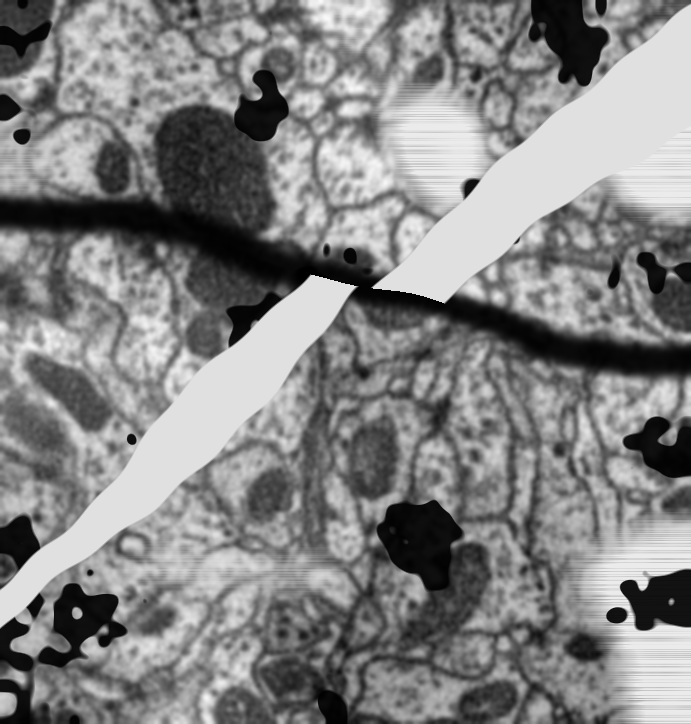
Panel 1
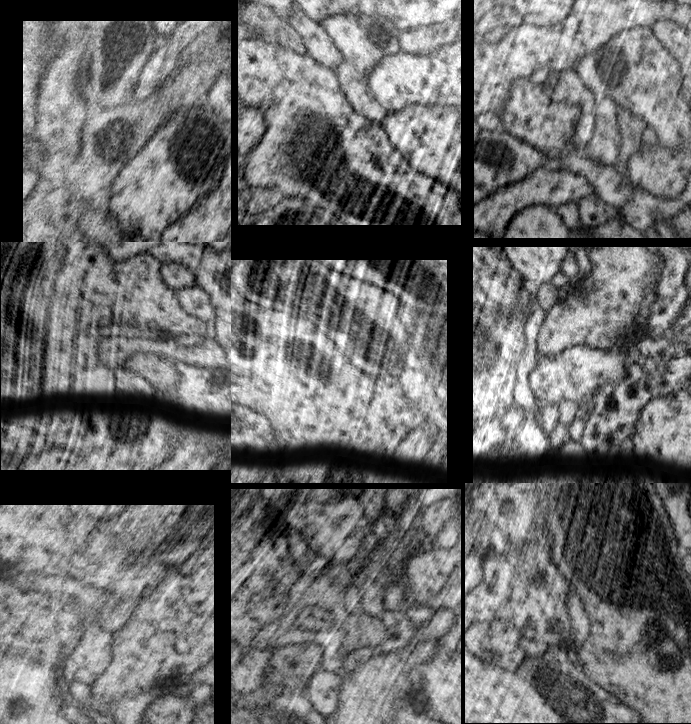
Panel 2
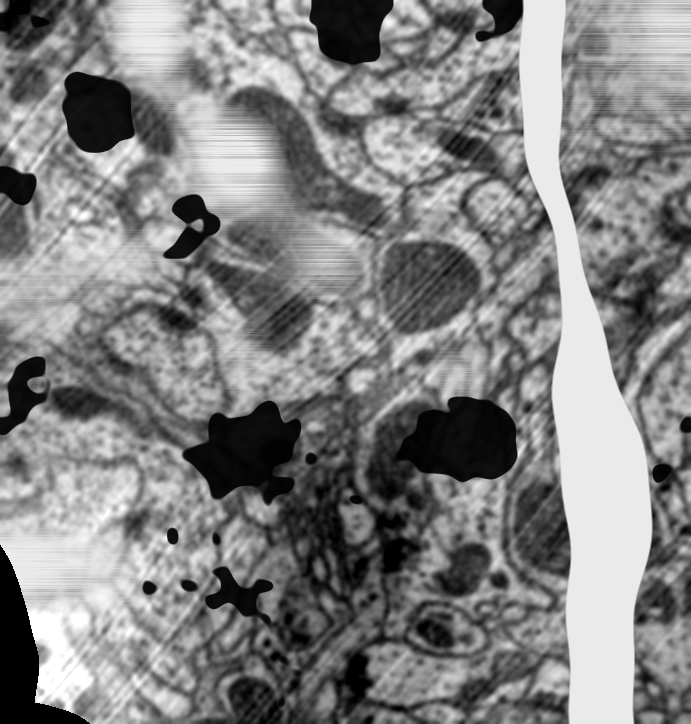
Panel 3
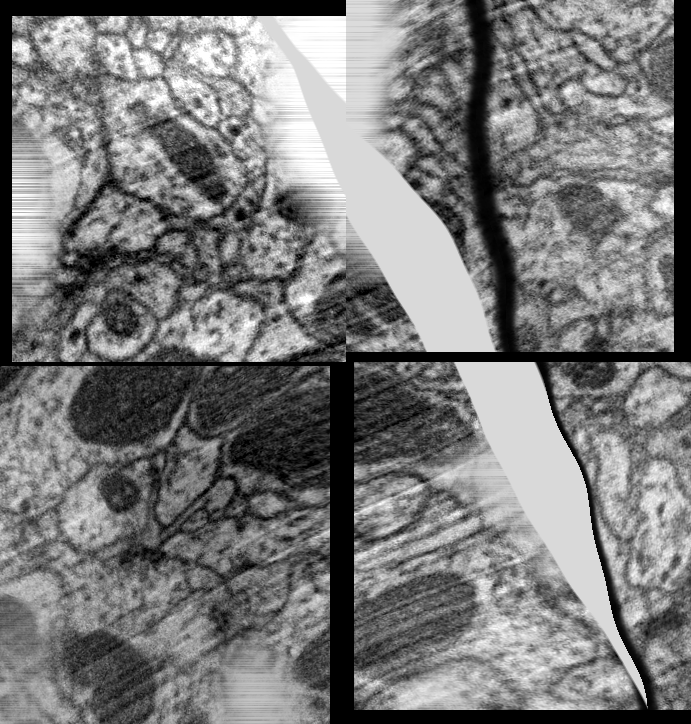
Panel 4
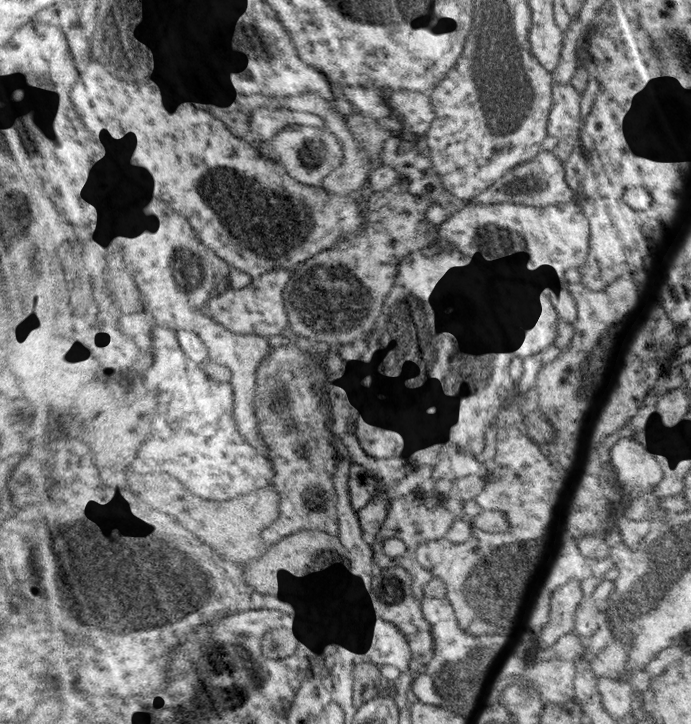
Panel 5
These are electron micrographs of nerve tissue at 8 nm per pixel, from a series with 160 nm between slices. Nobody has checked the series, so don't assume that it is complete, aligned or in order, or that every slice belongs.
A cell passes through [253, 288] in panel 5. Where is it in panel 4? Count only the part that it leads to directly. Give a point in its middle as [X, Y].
[192, 464]

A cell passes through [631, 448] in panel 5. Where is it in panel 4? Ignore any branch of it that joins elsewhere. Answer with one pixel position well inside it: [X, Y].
[640, 101]

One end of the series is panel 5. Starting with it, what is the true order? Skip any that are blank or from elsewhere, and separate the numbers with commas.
5, 4, 1, 3, 2

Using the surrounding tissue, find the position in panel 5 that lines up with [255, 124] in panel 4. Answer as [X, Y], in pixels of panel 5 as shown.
[555, 171]

